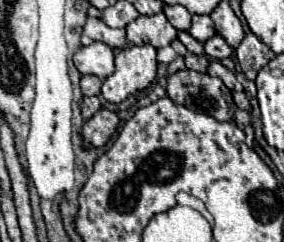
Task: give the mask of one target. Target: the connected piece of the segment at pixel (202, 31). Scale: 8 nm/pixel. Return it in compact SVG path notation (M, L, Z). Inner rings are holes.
M193 16L193 24L189 28L189 34L193 38L197 38L199 42L205 42L207 38L211 38L215 34L215 24L211 20L211 16Z

